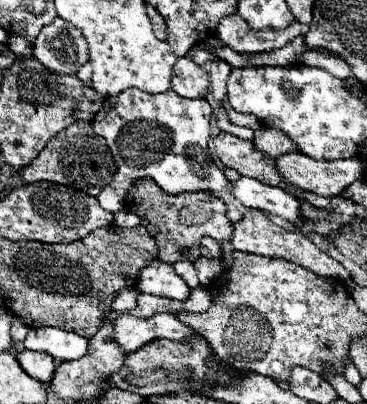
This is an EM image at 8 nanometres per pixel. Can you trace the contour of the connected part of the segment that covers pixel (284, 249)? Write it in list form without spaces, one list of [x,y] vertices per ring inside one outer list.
[[[250,209],[248,213],[244,213],[244,217],[238,223],[234,223],[230,243],[234,245],[236,251],[266,255],[266,257],[280,257],[280,259],[292,261],[296,265],[302,265],[304,269],[310,269],[312,273],[316,273],[320,277],[334,277],[334,279],[340,279],[340,281],[350,279],[350,273],[336,259],[332,259],[326,251],[316,247],[304,233],[286,231],[284,227],[280,227],[280,225],[272,223],[270,219],[266,219],[264,211],[260,211],[260,209]]]

